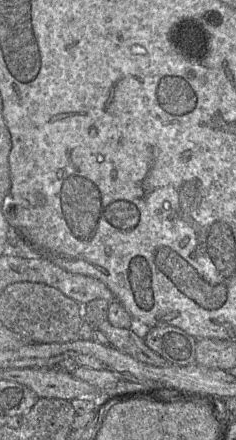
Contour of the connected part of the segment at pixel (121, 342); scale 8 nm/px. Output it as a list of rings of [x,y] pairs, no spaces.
[[[107,319],[98,325],[98,329],[105,334],[111,346],[142,363],[156,367],[172,365],[145,344],[144,337],[150,328],[141,328],[140,325],[136,324],[129,329],[118,328]]]

